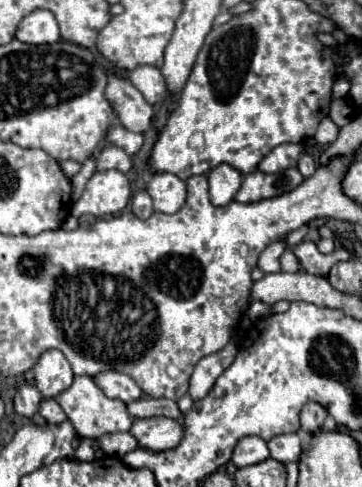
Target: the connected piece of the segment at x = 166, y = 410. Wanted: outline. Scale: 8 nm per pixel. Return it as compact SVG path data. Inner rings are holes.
M141 397L139 401L129 403L127 409L133 417L169 417L169 419L177 419L181 415L177 403L171 401L171 399Z

